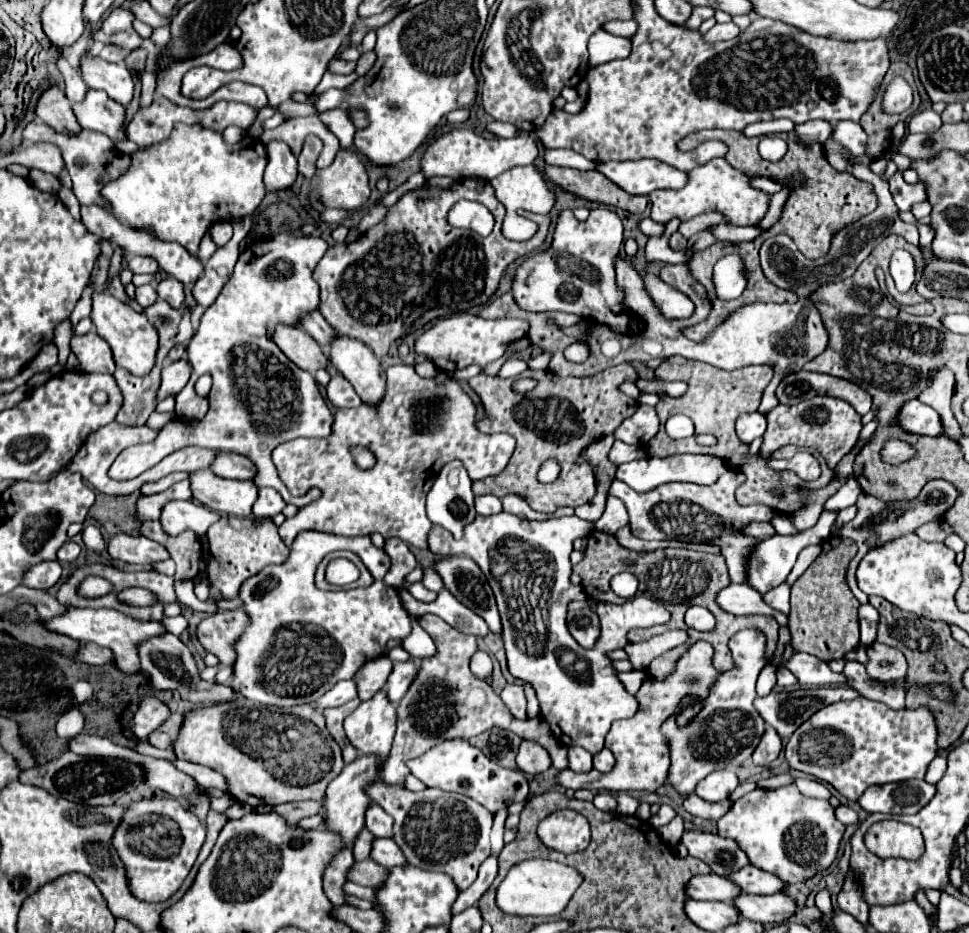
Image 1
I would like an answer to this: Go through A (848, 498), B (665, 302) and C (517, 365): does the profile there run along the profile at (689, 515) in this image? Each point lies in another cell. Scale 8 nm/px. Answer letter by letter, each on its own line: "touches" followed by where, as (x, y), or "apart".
A: apart
B: apart
C: apart

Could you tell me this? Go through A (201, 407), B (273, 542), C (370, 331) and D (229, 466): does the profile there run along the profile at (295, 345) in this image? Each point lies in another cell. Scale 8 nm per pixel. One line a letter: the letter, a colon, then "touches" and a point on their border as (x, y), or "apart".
A: touches (284, 352)
B: apart
C: apart
D: apart

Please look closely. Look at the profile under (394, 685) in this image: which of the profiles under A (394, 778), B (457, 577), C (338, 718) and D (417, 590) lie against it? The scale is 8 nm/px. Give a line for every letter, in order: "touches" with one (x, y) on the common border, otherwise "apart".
A: touches (411, 683)
B: apart
C: apart
D: apart

